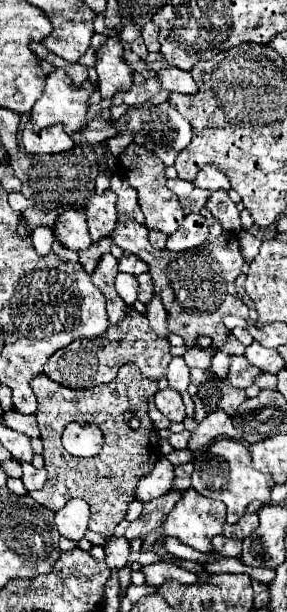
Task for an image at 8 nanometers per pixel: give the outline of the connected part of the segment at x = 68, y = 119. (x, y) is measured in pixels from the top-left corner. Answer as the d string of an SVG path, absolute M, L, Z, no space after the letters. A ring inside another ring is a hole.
M55 69L53 73L47 75L47 83L45 83L45 89L43 89L43 95L41 99L33 105L31 109L31 119L33 119L33 129L39 131L39 129L45 129L53 123L63 123L65 125L65 131L69 135L77 133L85 121L87 121L87 113L89 113L89 97L97 91L97 83L87 79L81 87L73 85L73 81L67 77L65 71L61 69Z

